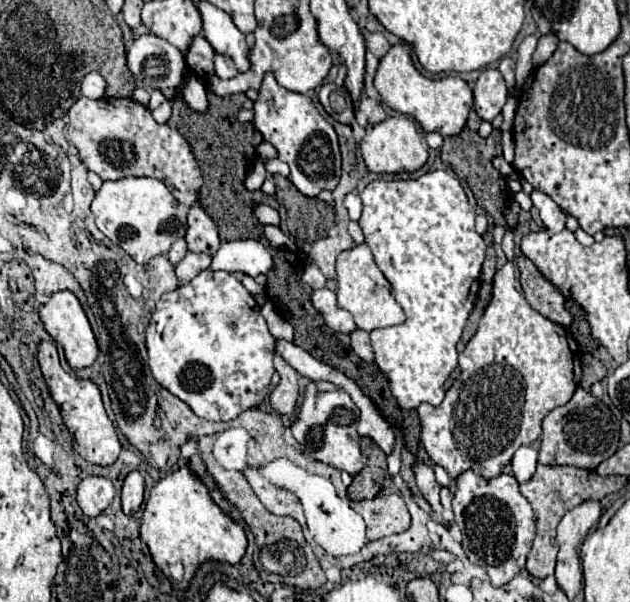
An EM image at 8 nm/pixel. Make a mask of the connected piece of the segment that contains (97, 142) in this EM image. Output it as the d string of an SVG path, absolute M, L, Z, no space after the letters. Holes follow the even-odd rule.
M80 97L68 111L66 119L70 143L76 145L82 163L98 173L102 181L118 181L124 177L152 177L162 181L182 205L198 201L198 177L202 175L190 151L188 141L172 127L158 125L148 107L134 99ZM124 141L134 145L136 163L124 165Z

